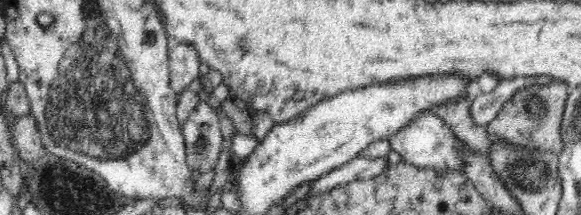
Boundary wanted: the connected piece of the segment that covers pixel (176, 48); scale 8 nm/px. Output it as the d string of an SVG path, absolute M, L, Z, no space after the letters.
M169 41L169 69L171 90L177 95L188 88L189 83L199 76L199 53L189 43Z

